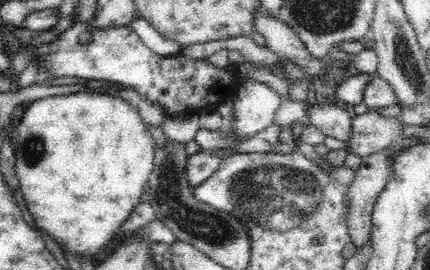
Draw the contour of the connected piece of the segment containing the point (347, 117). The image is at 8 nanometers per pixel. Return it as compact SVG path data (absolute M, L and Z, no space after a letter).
M314 104L305 109L309 124L320 129L325 136L340 141L349 140L353 114L342 104Z

